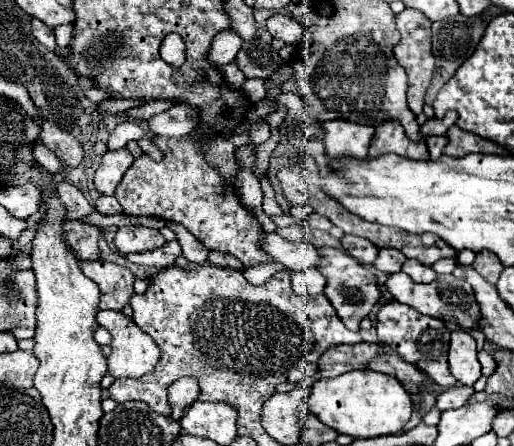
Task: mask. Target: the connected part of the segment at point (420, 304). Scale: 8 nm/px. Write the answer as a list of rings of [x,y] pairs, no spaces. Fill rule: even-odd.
[[[398,272],[398,274],[388,276],[386,288],[388,288],[388,292],[392,294],[394,300],[418,310],[420,314],[442,318],[446,322],[456,322],[456,324],[462,324],[462,326],[468,326],[468,328],[476,326],[478,302],[474,298],[474,292],[472,292],[470,284],[466,280],[462,280],[462,278],[458,280],[452,274],[446,274],[446,280],[444,280],[444,276],[440,276],[438,280],[434,280],[430,284],[416,284],[404,272]]]

